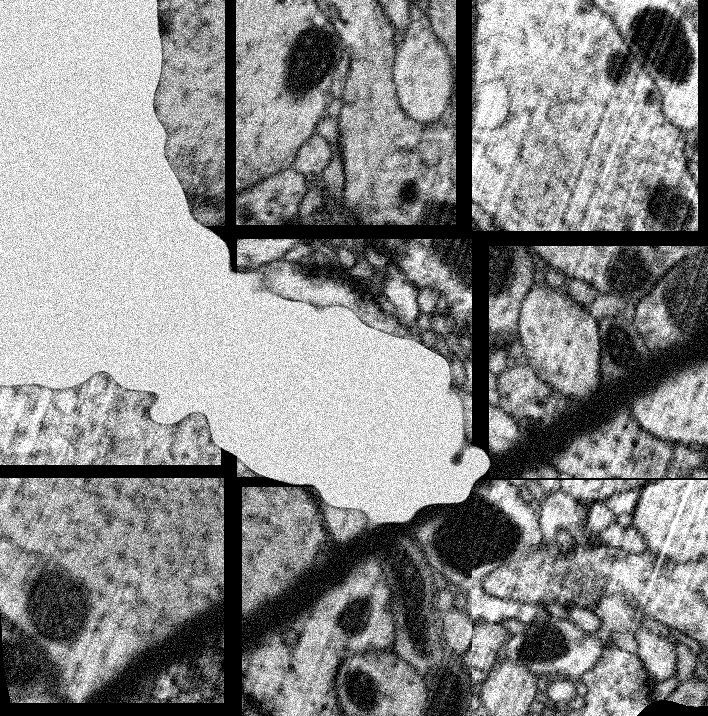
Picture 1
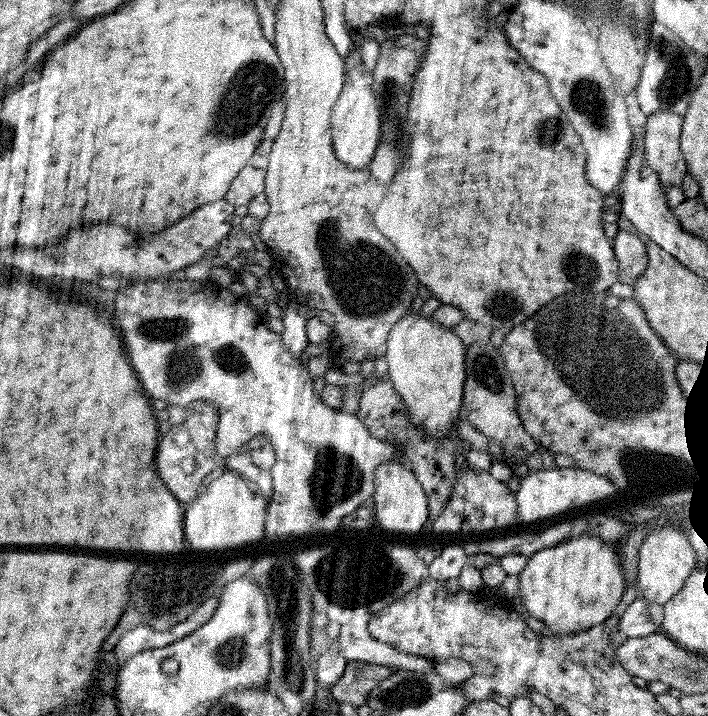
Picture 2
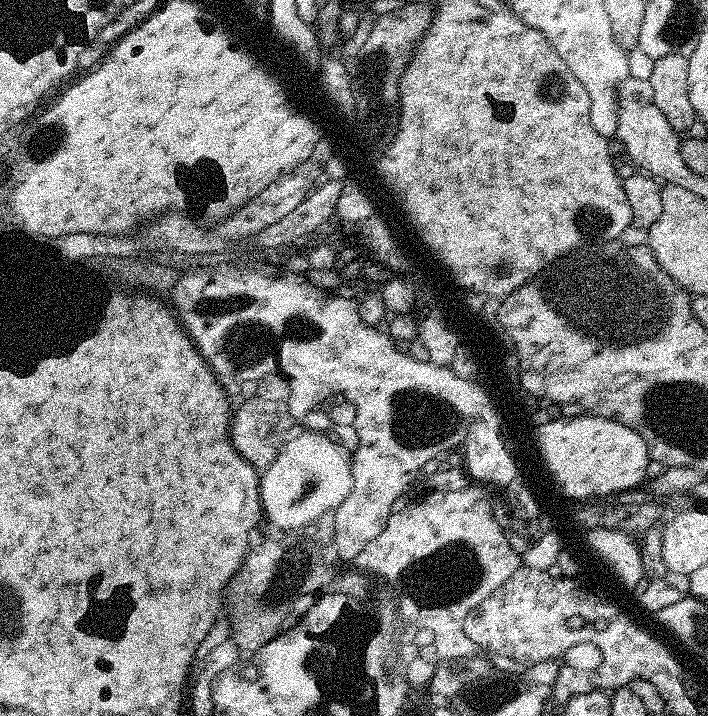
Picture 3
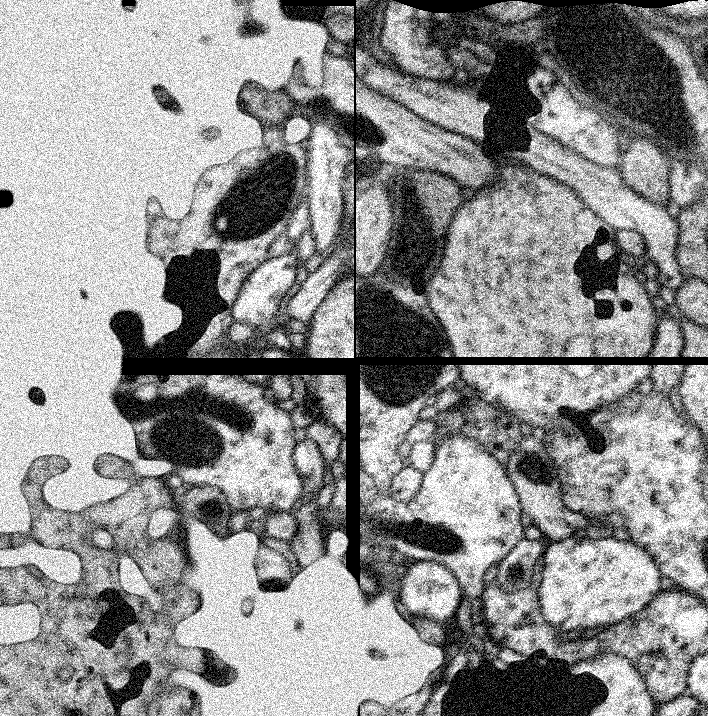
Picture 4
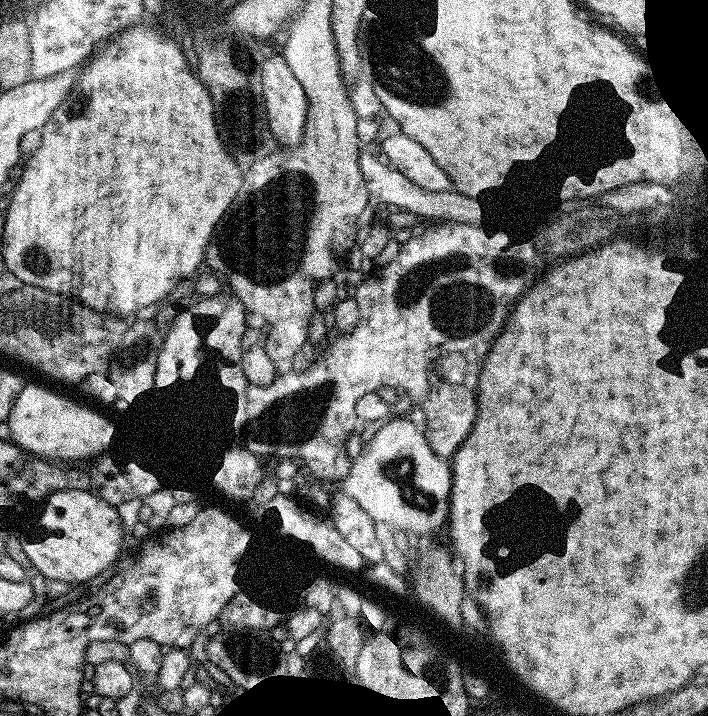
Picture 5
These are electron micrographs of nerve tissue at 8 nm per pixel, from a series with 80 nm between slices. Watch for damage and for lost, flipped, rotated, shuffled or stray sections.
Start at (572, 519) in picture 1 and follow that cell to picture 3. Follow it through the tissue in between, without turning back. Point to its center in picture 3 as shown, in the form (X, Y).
(546, 551)

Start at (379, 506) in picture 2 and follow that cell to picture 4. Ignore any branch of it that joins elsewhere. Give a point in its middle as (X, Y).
(430, 589)

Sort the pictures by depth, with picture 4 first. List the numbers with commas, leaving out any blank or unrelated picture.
4, 5, 3, 2, 1

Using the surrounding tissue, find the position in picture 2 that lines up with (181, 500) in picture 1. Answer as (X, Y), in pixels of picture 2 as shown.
(59, 503)

